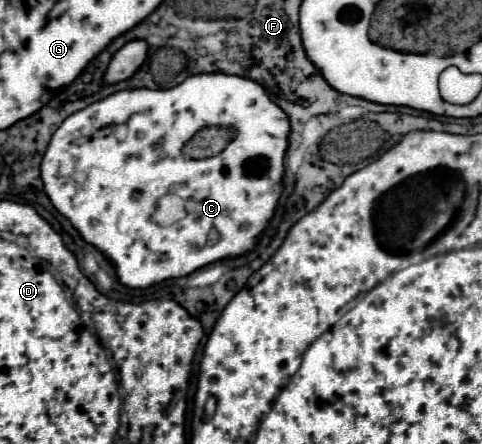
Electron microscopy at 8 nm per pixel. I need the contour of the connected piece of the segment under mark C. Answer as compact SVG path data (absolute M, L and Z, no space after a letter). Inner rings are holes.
M198 74L170 90L122 90L70 114L54 132L40 166L44 192L54 208L82 234L82 238L114 262L118 280L124 286L146 288L166 278L192 274L210 262L240 256L254 248L282 194L288 132L290 122L282 108L268 98L266 90L258 82L242 76ZM120 124L130 128L128 136ZM204 126L234 128L236 136L218 156L208 160L186 160L182 156L184 142ZM168 192L186 200L188 216L182 222L158 226L152 220L152 214L158 200Z

